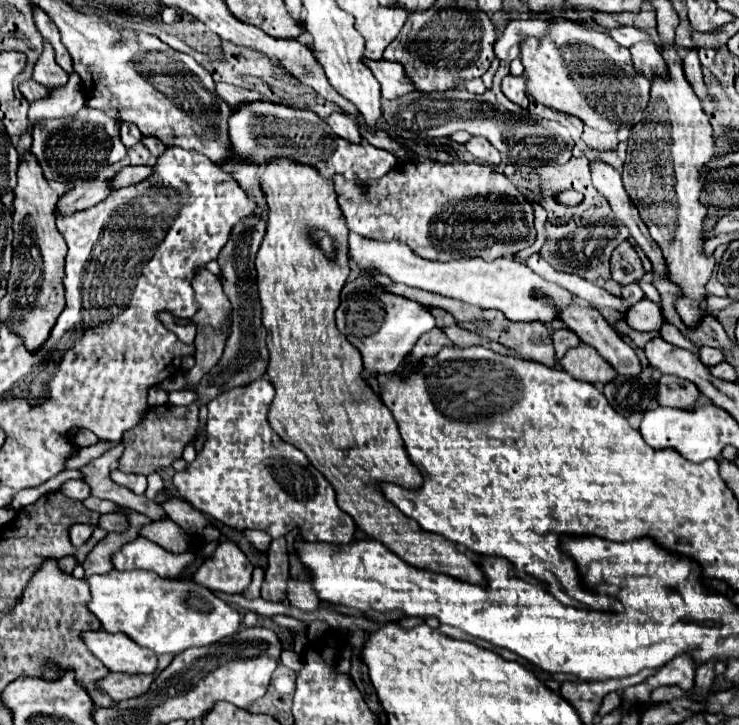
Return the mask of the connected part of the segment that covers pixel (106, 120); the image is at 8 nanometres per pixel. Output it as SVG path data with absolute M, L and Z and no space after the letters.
M100 110L80 114L78 120L40 120L40 124L32 128L32 138L32 154L42 166L44 178L62 184L96 178L102 168L126 156L126 146L120 140L120 122Z

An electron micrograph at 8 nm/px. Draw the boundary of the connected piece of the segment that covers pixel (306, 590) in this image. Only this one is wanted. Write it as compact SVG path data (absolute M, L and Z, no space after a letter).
M290 580L286 592L288 592L288 600L290 600L290 604L294 608L308 610L308 612L320 608L320 600L312 592L312 586L308 582L294 582L294 580Z

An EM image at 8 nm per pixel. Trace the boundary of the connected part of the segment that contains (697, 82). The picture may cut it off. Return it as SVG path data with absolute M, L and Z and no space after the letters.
M696 50L686 54L686 58L684 58L684 74L686 74L686 80L690 82L690 86L694 88L696 96L700 100L704 100L706 98L706 82L702 78L702 66L700 66Z

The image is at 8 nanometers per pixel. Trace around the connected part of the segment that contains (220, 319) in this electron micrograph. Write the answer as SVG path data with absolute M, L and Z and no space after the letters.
M198 268L192 278L194 300L200 306L192 318L178 318L176 324L196 324L196 328L212 326L214 330L222 330L224 322L230 318L232 306L226 298L218 276L214 276L208 268Z

